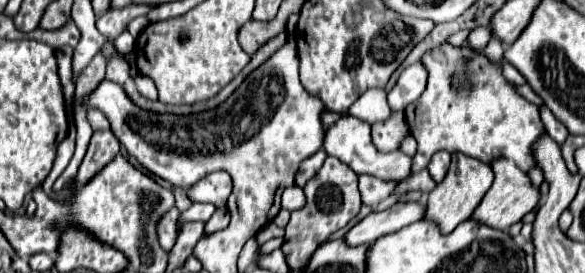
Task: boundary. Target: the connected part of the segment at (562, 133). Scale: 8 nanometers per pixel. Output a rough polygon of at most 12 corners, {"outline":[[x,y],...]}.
{"outline":[[540,107],[542,123],[558,145],[568,137],[562,125],[546,107]]}

